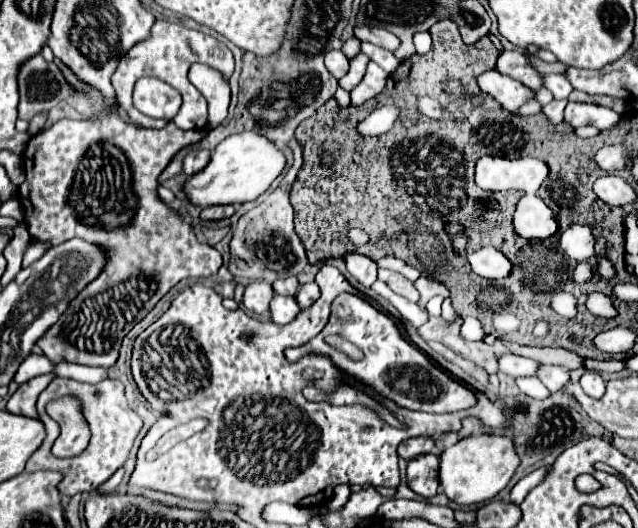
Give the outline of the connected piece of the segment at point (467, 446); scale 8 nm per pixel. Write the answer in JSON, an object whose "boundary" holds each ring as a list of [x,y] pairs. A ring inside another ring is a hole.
{"boundary":[[[504,434],[466,436],[440,454],[440,484],[444,494],[462,506],[486,502],[494,498],[502,488],[506,488],[518,464],[520,458],[516,454],[512,438]]]}

